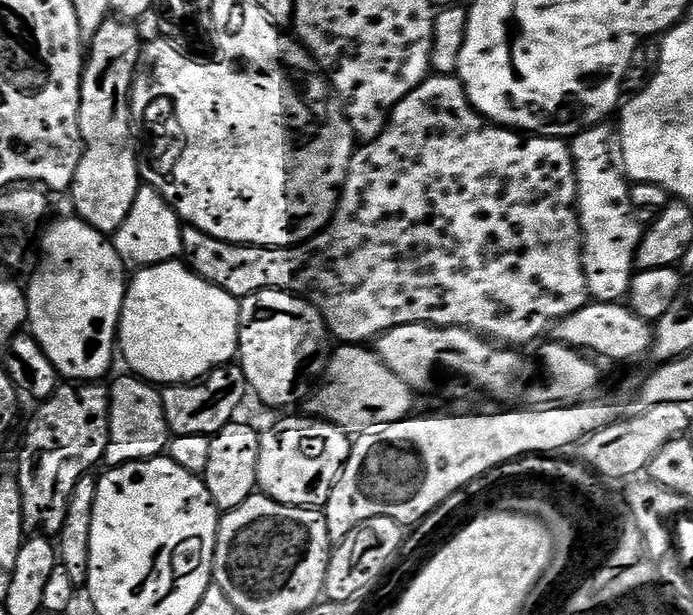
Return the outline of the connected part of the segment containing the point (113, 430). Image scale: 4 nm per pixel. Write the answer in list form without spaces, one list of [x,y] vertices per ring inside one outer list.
[[[135,374],[120,376],[110,384],[110,430],[104,460],[109,465],[129,464],[149,460],[161,455],[168,447],[170,433],[166,422],[166,410],[162,406],[161,389],[141,380]]]

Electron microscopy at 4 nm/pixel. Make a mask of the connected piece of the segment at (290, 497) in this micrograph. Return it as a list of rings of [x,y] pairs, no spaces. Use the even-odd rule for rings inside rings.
[[[311,415],[288,416],[260,437],[259,491],[274,502],[295,508],[323,509],[346,466],[353,441],[345,429]],[[349,436],[349,440],[348,440]]]

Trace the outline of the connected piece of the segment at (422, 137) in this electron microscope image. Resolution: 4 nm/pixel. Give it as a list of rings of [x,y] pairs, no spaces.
[[[453,74],[450,76],[429,75],[410,94],[406,94],[406,98],[402,98],[402,102],[398,102],[398,106],[392,112],[392,119],[388,125],[382,130],[382,134],[377,136],[375,140],[369,140],[361,143],[356,151],[352,153],[352,161],[348,167],[348,177],[344,180],[344,187],[340,189],[340,198],[336,202],[336,212],[332,215],[332,220],[327,226],[316,236],[312,236],[309,240],[302,244],[295,244],[289,248],[259,248],[253,244],[228,244],[225,240],[214,238],[210,234],[206,234],[202,230],[188,226],[182,231],[182,256],[189,268],[196,272],[202,278],[209,280],[214,286],[218,286],[222,290],[226,290],[231,296],[243,298],[261,292],[267,288],[274,290],[282,290],[290,292],[297,296],[304,297],[309,304],[313,304],[315,308],[322,314],[324,324],[328,327],[329,333],[333,337],[340,339],[341,345],[359,344],[375,341],[386,330],[394,330],[394,326],[410,326],[411,324],[435,324],[437,328],[468,328],[471,332],[478,332],[481,336],[493,341],[499,342],[501,345],[508,346],[524,346],[520,344],[532,344],[539,336],[547,337],[553,324],[557,324],[562,318],[566,318],[570,314],[574,314],[574,310],[582,310],[582,306],[586,306],[590,302],[588,294],[588,283],[586,282],[586,274],[584,273],[584,263],[582,262],[582,237],[580,234],[580,214],[578,211],[578,197],[576,194],[576,163],[572,157],[571,147],[563,139],[554,136],[541,136],[539,134],[521,134],[519,131],[503,127],[487,120],[485,116],[481,116],[472,103],[468,101],[468,95],[464,89],[464,84],[460,77]]]

